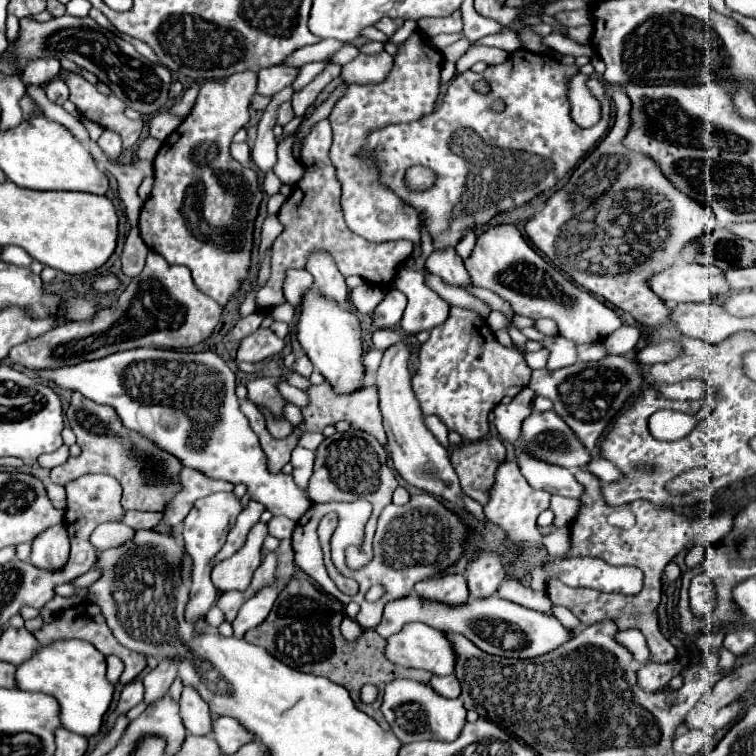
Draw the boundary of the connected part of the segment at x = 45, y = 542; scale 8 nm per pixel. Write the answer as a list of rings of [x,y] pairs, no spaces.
[[[63,525],[43,531],[31,547],[29,563],[43,571],[59,571],[69,559],[69,537]]]

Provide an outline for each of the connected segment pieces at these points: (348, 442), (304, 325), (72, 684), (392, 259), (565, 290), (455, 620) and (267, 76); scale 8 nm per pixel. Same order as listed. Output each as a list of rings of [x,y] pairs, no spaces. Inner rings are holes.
[[[349,429],[345,433],[335,433],[323,439],[323,443],[317,447],[315,467],[309,479],[307,493],[313,503],[367,499],[373,505],[371,513],[371,543],[373,543],[377,517],[391,503],[391,495],[397,485],[399,483],[395,479],[395,473],[387,467],[387,455],[385,449],[379,445],[379,441],[365,431]]]
[[[307,289],[301,299],[301,311],[297,317],[297,341],[301,343],[315,369],[333,385],[337,393],[353,393],[363,387],[361,327],[353,311],[339,307],[337,301],[321,295],[315,289]]]
[[[55,641],[49,647],[41,647],[31,659],[27,659],[25,663],[21,663],[17,667],[15,673],[17,685],[23,691],[41,691],[47,695],[53,695],[59,705],[61,705],[61,723],[65,729],[79,733],[83,737],[93,737],[101,731],[103,725],[103,715],[107,713],[111,701],[113,701],[113,693],[115,693],[115,685],[111,685],[105,677],[105,655],[99,653],[91,643],[87,641]]]
[[[327,119],[319,121],[311,133],[307,135],[301,149],[301,165],[305,167],[305,177],[295,185],[293,195],[283,203],[279,211],[279,221],[283,223],[283,233],[273,243],[271,257],[271,277],[267,285],[257,293],[257,309],[271,309],[275,305],[285,303],[283,297],[283,279],[287,269],[303,269],[307,253],[315,249],[323,249],[333,255],[339,271],[343,275],[361,275],[367,283],[373,285],[389,285],[395,279],[397,267],[411,255],[413,247],[407,241],[395,241],[389,245],[375,245],[367,239],[351,233],[343,219],[343,209],[339,203],[341,183],[337,181],[335,167],[329,159],[331,147],[331,125]]]
[[[497,225],[487,229],[485,233],[479,235],[477,245],[473,249],[473,255],[465,261],[465,267],[471,275],[471,281],[475,287],[483,287],[483,289],[491,289],[493,293],[497,293],[499,297],[503,297],[511,309],[523,317],[529,319],[539,319],[539,317],[549,317],[557,323],[559,335],[565,339],[571,339],[575,343],[593,343],[593,341],[601,341],[603,337],[607,337],[609,333],[613,333],[615,329],[621,327],[621,319],[617,317],[617,313],[613,309],[609,309],[605,303],[597,301],[591,293],[587,293],[585,289],[577,287],[575,283],[571,283],[567,277],[563,277],[551,263],[547,263],[521,235],[521,231],[515,225]]]
[[[415,593],[389,601],[385,605],[383,621],[377,625],[377,633],[381,637],[391,637],[399,633],[405,623],[421,621],[433,629],[439,629],[443,633],[459,633],[467,637],[473,645],[483,649],[485,653],[499,655],[499,657],[517,657],[517,659],[531,659],[545,655],[559,645],[563,645],[569,639],[569,631],[559,623],[559,619],[537,613],[533,609],[525,609],[517,603],[505,601],[497,595],[483,597],[483,599],[469,599],[463,605],[447,605],[441,601],[431,601],[425,597],[419,597]]]
[[[273,65],[273,67],[265,67],[257,71],[257,93],[271,97],[275,93],[279,93],[279,89],[283,89],[285,85],[291,85],[297,77],[299,69],[295,67],[287,67],[287,65]]]

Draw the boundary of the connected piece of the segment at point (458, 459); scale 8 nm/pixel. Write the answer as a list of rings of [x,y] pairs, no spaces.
[[[485,437],[483,441],[455,447],[451,463],[461,479],[463,493],[481,505],[487,505],[489,491],[495,485],[495,471],[505,457],[505,445],[499,437]]]

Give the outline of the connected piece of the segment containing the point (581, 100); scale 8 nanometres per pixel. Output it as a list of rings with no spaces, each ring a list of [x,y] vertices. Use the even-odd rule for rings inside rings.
[[[577,73],[569,83],[571,117],[579,127],[593,127],[601,119],[601,103],[589,91],[587,81],[587,75]]]

